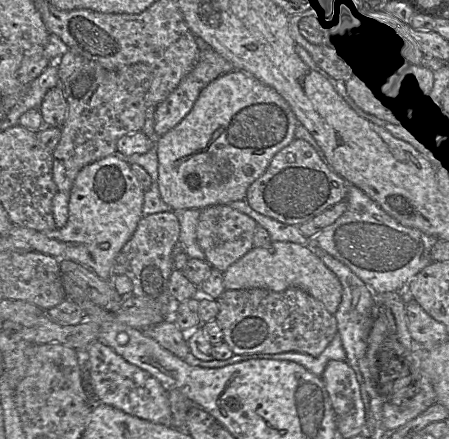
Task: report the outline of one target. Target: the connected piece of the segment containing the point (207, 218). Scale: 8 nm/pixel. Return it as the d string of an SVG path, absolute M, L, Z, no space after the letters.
M216 205L201 210L196 229L196 239L205 254L206 261L221 272L243 257L254 247L257 222L229 205Z

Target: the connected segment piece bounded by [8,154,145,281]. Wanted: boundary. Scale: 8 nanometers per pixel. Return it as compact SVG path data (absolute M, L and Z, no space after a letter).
M117 154L93 162L80 170L70 190L68 220L65 226L49 231L36 231L14 225L8 237L26 242L28 249L50 255L58 260L72 260L90 268L99 278L112 281L112 267L120 250L132 237L142 215L144 200L142 187L131 166Z

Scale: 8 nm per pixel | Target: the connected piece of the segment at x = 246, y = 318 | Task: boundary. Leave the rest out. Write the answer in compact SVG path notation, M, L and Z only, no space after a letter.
M263 288L225 289L216 300L219 306L216 320L223 331L223 342L225 342L236 355L299 352L317 357L338 332L335 315L328 312L322 302L299 288L289 288L282 292L275 292Z

